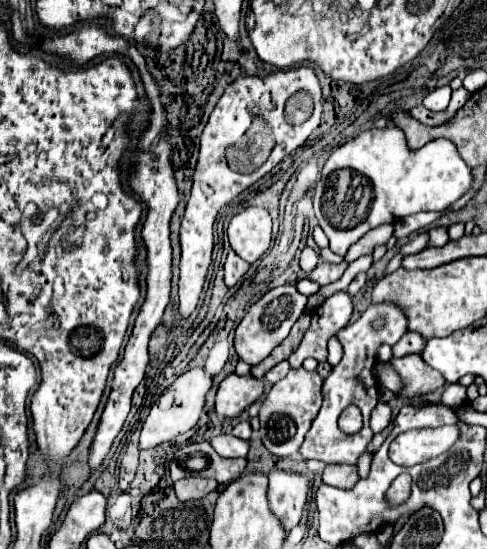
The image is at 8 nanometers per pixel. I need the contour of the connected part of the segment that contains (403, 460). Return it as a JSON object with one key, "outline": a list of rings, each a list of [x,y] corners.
{"outline":[[[444,425],[438,429],[414,429],[398,435],[390,443],[390,459],[402,467],[414,467],[426,459],[436,459],[448,451],[460,435],[458,425]]]}

